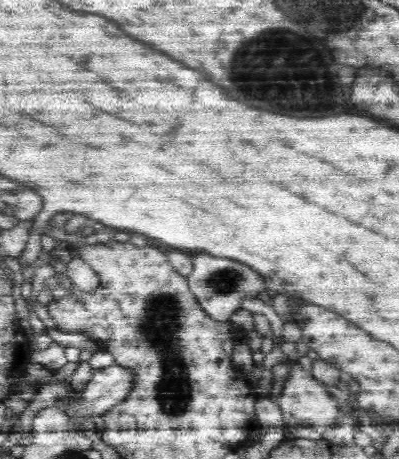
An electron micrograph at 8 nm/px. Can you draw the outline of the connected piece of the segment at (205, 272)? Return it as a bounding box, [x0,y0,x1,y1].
[186,252,264,321]

